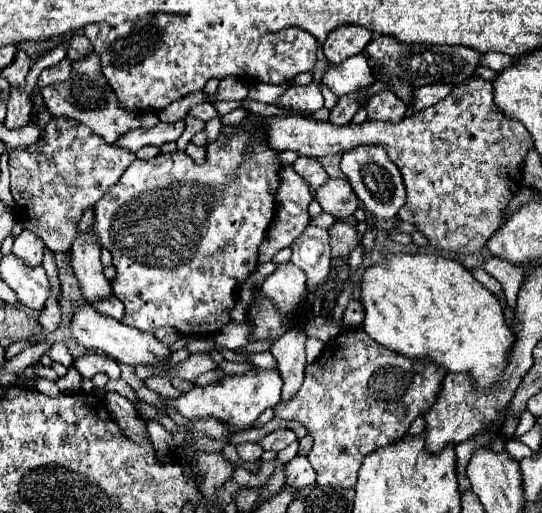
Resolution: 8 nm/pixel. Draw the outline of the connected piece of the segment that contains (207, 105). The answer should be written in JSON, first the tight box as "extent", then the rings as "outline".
{"extent":[189,102,217,122],"outline":[[[203,102],[203,104],[197,104],[195,108],[191,108],[189,114],[203,120],[203,122],[209,122],[211,118],[217,116],[217,110],[215,110],[215,106],[211,102]]]}

